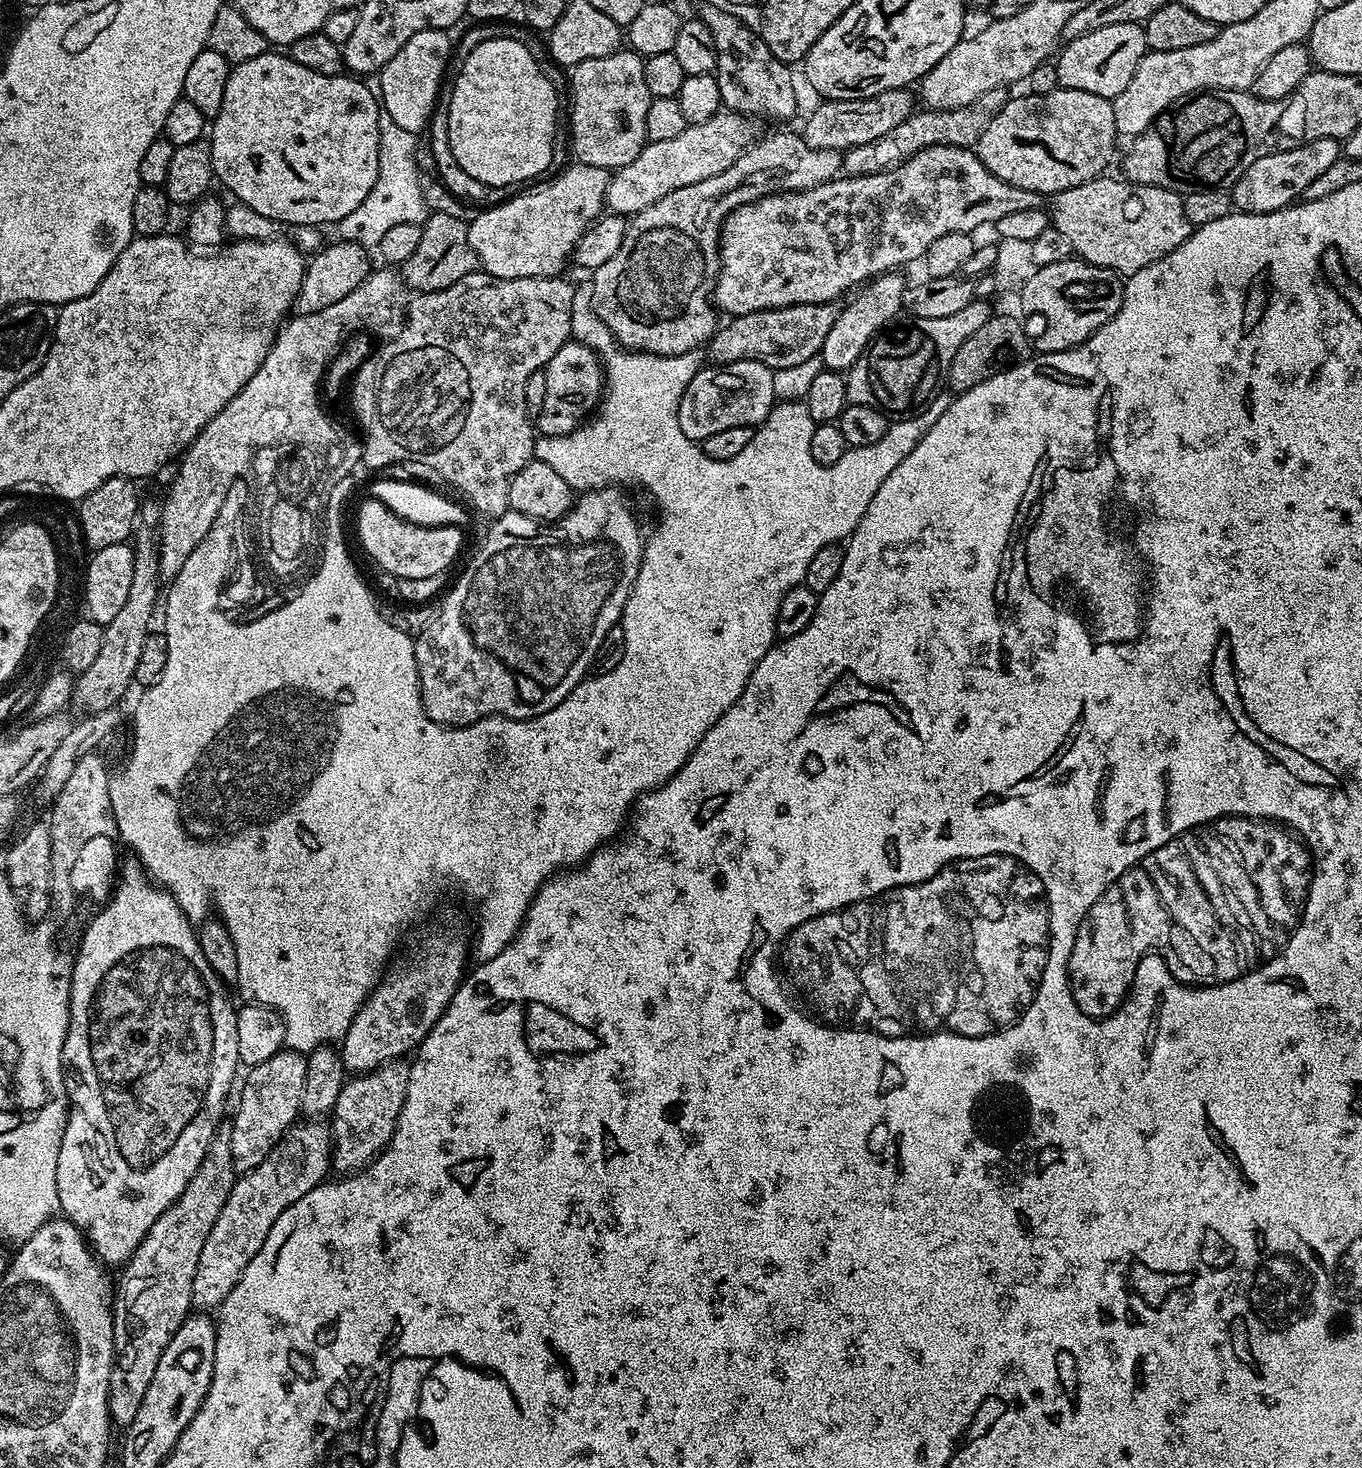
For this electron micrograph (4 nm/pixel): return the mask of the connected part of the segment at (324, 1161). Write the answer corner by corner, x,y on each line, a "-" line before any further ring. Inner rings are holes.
308,1118
303,1122
293,1124
261,1164
237,1175
230,1198
226,1198
226,1206
222,1206
222,1214
218,1214
218,1222
214,1222
202,1246
198,1270
194,1270
192,1303
197,1309
219,1309
226,1294
242,1278
250,1258
262,1250
262,1242
266,1242
266,1234
270,1234
270,1226
278,1222
282,1210
325,1183
332,1168
332,1133
329,1125
319,1119

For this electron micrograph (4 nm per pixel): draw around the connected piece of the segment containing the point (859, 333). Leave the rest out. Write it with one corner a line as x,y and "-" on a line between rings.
898,270
881,273
858,288
850,299
855,298
839,309
834,326
830,328
830,333
826,334
826,342
823,343
821,352
822,363
827,369
846,372
852,368
873,337
899,317
897,314
904,306
908,289
908,282
902,275
904,274

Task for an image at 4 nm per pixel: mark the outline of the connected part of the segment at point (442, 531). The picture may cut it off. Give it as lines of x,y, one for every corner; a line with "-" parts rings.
365,498
356,512
356,532
360,535
360,544
364,552
384,572
389,572
390,577
402,578
429,578
431,575
442,574
451,569
455,562
460,547
464,544
464,536
459,527
454,525
416,525
414,522
403,520
393,510
387,508
382,501

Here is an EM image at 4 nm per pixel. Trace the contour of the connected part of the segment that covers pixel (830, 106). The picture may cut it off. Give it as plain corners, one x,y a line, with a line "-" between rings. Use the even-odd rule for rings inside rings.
895,88
871,95
870,98
850,98
849,100
824,100
808,116
802,127
802,135
811,148
834,150
843,153
849,148
874,142
887,131
894,130
899,123
912,115
916,103
915,95
909,89

